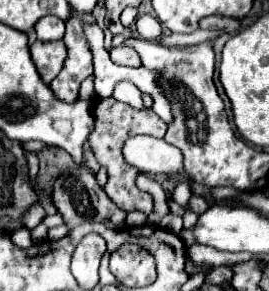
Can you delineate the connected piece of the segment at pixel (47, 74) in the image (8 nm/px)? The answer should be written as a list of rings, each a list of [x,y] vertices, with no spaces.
[[[35,41],[29,47],[29,51],[31,51],[31,59],[33,59],[41,79],[49,85],[63,69],[63,61],[67,57],[65,43],[63,41],[49,41],[49,43]]]

